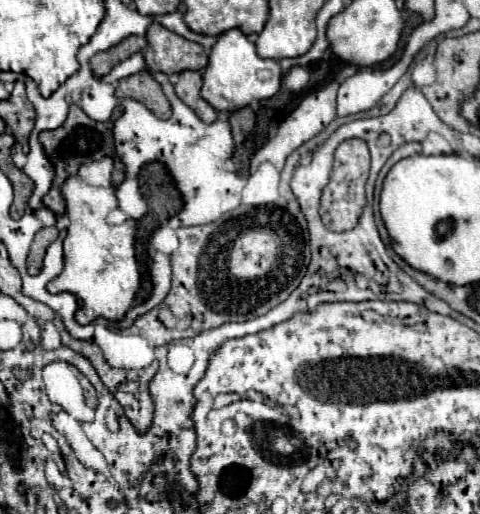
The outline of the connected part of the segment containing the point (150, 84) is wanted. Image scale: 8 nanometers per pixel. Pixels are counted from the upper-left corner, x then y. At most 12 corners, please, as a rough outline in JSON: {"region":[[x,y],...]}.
{"region":[[141,70],[117,84],[115,94],[145,104],[157,118],[171,116],[159,82]]}

